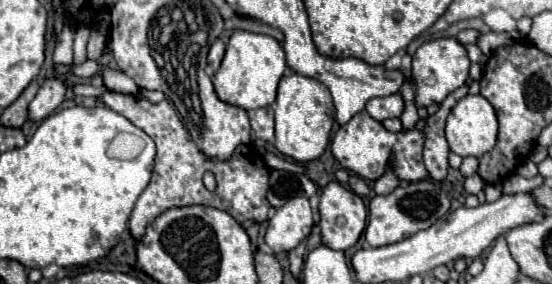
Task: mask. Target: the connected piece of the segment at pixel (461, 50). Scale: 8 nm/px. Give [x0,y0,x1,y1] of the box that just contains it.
[413,37,471,107]

